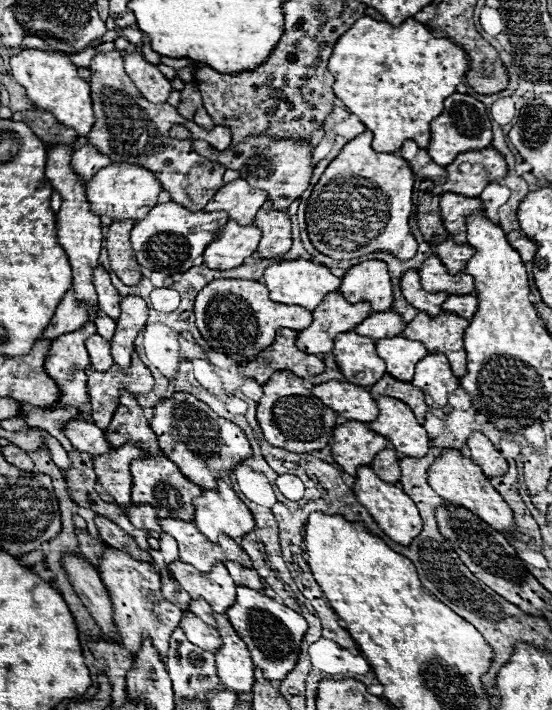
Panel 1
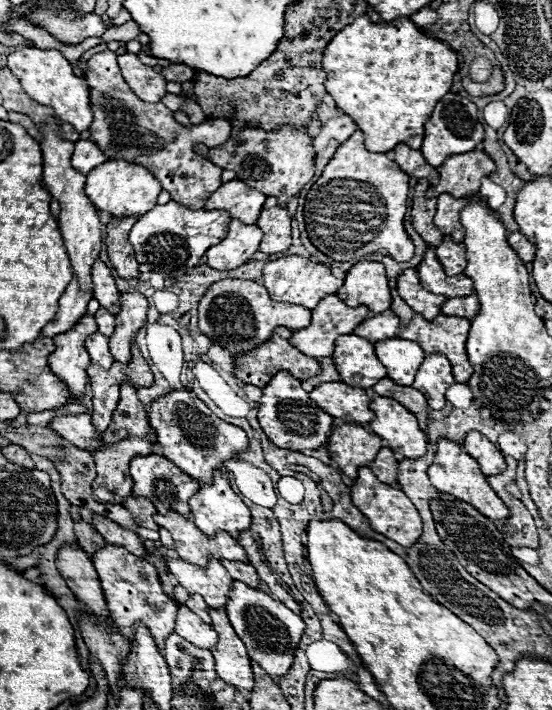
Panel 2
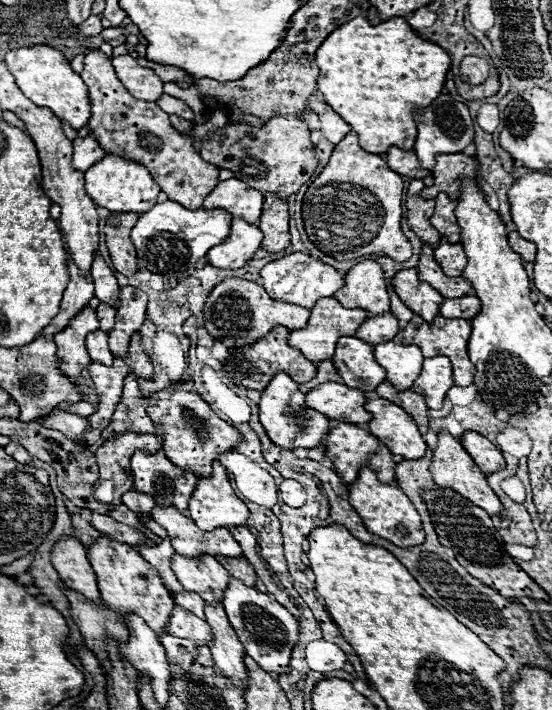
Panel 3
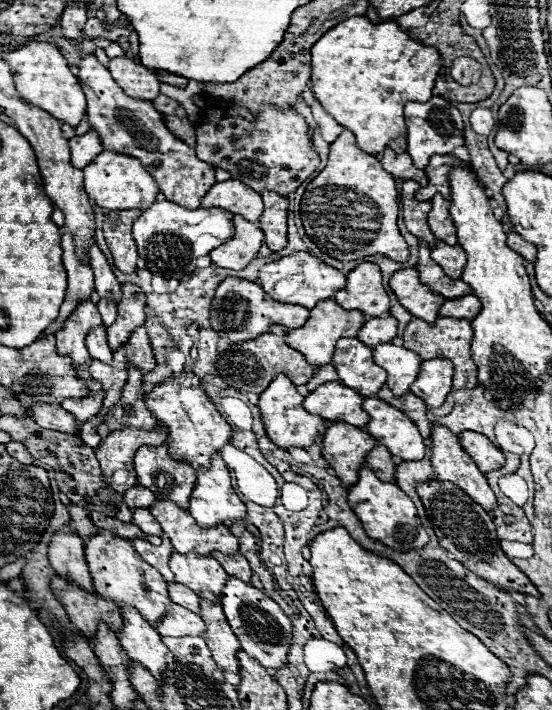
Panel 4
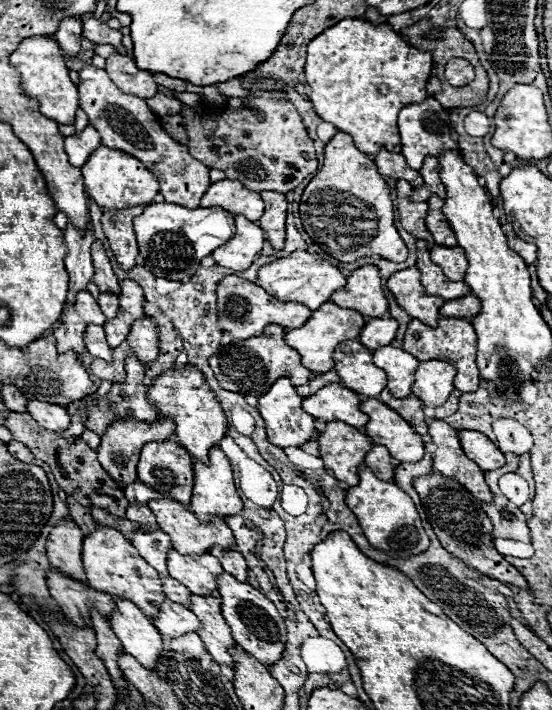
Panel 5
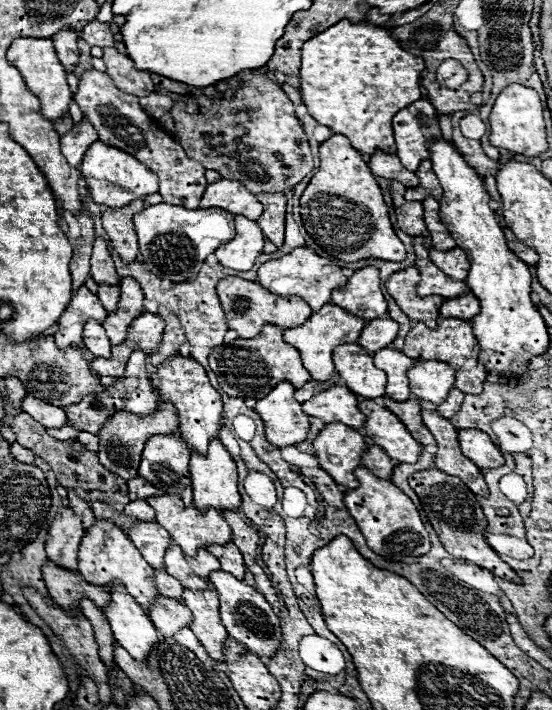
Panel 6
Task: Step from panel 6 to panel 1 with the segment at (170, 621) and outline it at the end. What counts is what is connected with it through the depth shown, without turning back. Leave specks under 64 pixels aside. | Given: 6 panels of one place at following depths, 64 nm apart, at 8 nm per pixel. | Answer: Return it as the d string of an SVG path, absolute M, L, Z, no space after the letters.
M182 610L182 620L180 620L180 628L184 630L186 638L200 646L202 650L210 650L210 652L216 652L220 646L222 646L222 638L218 634L216 628L204 624L200 618L196 618L196 614L188 612L188 610Z

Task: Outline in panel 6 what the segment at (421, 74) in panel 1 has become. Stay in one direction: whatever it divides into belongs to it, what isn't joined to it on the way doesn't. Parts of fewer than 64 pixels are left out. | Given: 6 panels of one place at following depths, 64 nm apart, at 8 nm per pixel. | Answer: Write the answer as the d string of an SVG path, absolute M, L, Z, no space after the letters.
M342 20L302 44L300 96L318 124L328 126L332 134L344 134L358 152L382 150L394 154L392 118L398 110L422 98L422 70L422 58L402 50L384 28Z

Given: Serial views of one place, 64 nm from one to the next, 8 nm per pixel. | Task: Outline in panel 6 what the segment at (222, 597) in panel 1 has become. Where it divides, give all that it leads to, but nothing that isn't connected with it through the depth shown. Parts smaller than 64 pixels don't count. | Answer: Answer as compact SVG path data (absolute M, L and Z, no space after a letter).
M172 544L164 556L164 570L178 578L184 588L198 592L206 590L208 574L220 570L220 562L204 548L200 548L196 556L186 556L176 544Z

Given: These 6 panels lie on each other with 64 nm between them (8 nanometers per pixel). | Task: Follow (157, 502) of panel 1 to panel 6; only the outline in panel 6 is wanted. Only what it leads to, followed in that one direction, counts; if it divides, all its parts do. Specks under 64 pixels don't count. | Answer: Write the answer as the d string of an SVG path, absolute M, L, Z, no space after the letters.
M176 434L152 436L144 446L138 476L146 478L162 494L170 494L170 492L180 494L184 504L192 506L192 482L190 482L190 472L188 472L188 460L190 460L190 448L180 436Z

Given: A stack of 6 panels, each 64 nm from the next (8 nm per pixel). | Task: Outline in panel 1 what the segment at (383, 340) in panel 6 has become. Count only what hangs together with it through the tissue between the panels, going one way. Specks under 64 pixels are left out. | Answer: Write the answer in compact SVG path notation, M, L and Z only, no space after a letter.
M374 312L362 324L358 324L354 332L360 336L368 336L372 340L382 340L398 336L404 330L404 326L406 322L396 312Z

